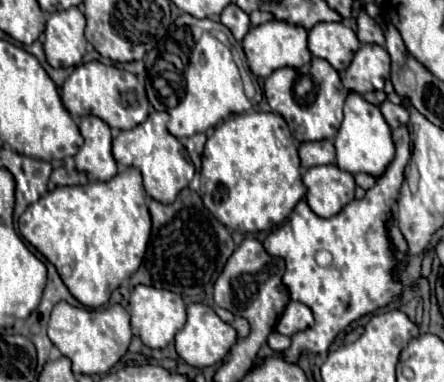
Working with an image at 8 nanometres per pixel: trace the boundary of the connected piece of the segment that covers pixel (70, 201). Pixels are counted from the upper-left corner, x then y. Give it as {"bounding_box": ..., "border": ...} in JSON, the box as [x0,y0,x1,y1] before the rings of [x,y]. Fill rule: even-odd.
{"bounding_box":[18,167,150,307],"border":[[[128,167],[124,173],[118,173],[114,179],[104,183],[86,183],[74,187],[56,187],[46,197],[40,197],[38,203],[32,203],[18,219],[18,229],[22,237],[34,245],[54,267],[70,293],[86,307],[102,307],[108,303],[112,291],[130,279],[138,271],[142,257],[146,253],[150,237],[150,213],[144,203],[142,175],[138,169]]]}

